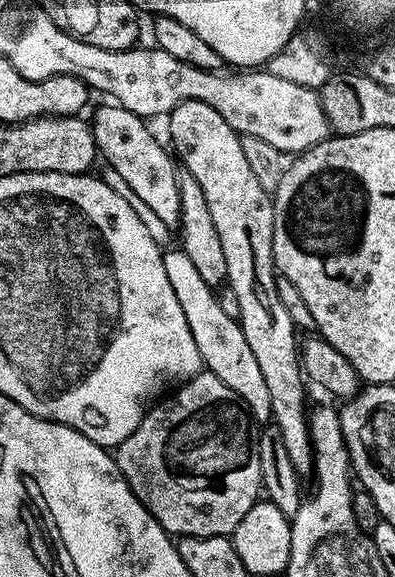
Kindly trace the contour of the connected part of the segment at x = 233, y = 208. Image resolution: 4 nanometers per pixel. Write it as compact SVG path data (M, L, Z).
M190 100L174 108L169 113L170 120L170 147L178 163L187 164L186 175L197 178L197 186L201 186L205 202L209 202L209 214L213 214L217 234L221 238L222 253L225 254L225 284L237 294L241 309L239 325L265 377L273 426L281 430L293 470L300 478L310 477L315 470L315 447L311 445L311 431L307 425L309 406L306 405L307 392L303 389L305 375L300 367L300 345L297 338L295 340L297 329L285 311L281 297L277 295L272 193L263 190L257 182L239 133L233 131L229 122L225 122L225 118L221 118L213 106Z

